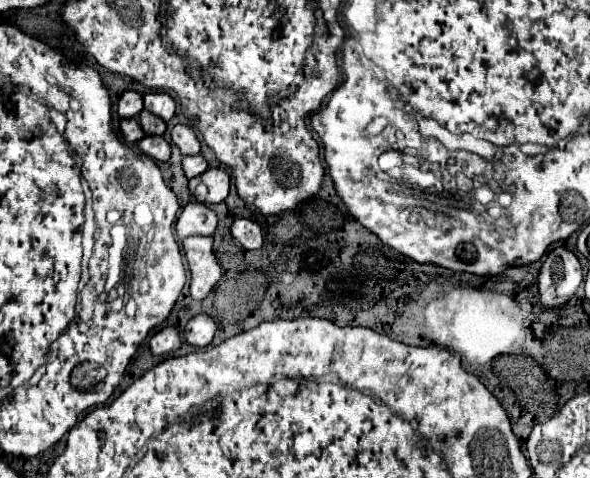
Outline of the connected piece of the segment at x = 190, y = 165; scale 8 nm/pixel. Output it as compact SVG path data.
M201 155L183 157L183 171L185 171L185 177L187 177L187 179L201 175L205 169L207 169L207 161L205 161Z

